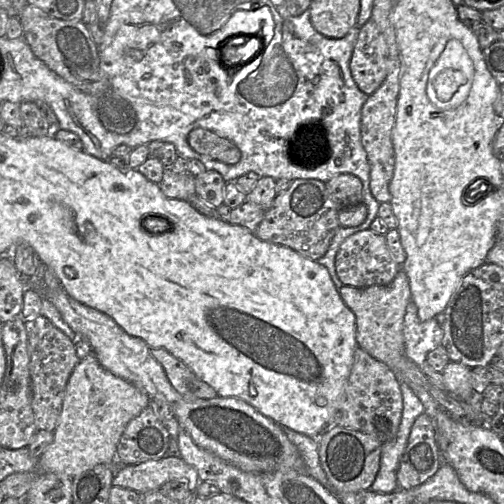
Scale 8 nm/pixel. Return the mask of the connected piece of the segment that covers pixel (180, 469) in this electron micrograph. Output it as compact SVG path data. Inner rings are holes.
M172 456L121 466L116 469L112 484L145 493L158 490L171 480L185 481L188 489L194 492L200 477L181 457Z

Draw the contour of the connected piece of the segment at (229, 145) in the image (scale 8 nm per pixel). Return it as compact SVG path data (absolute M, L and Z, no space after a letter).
M206 128L192 129L188 134L188 143L197 153L225 164L234 165L241 159L241 152L235 143Z

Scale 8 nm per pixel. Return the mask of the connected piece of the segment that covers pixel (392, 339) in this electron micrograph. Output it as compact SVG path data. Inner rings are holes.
M399 270L392 283L386 286L355 288L343 285L339 295L345 305L354 313L356 320L356 341L358 347L391 369L393 359L400 359L404 353L403 321L408 303L411 301L409 280Z

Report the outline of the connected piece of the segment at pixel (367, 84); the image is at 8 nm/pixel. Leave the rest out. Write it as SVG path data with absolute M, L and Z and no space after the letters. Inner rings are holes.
M369 19L359 30L359 35L350 61L350 70L359 89L367 94L374 93L388 75L388 46L375 22Z

